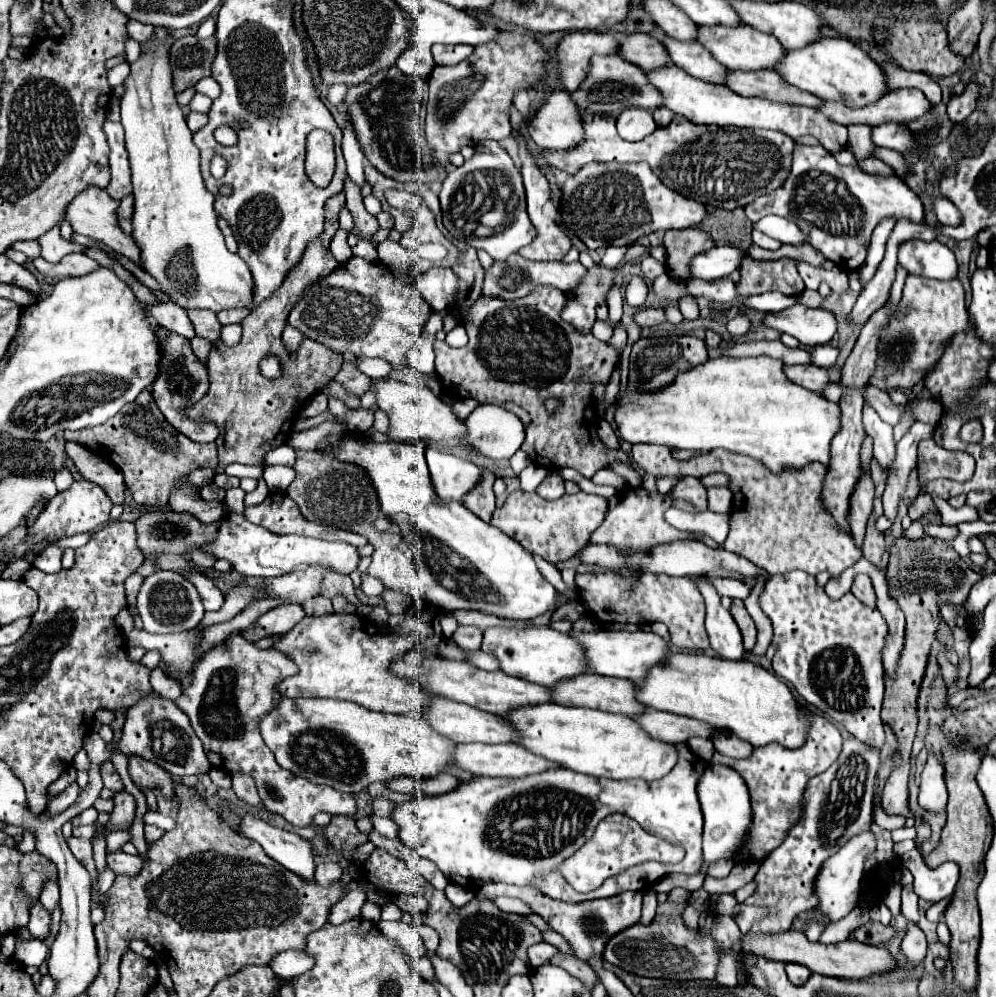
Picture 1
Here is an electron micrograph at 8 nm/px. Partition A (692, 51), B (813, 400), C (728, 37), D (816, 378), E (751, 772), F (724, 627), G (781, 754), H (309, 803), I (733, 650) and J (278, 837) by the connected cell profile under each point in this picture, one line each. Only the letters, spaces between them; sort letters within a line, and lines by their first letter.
A
B
C
D
E G
F I
H
J

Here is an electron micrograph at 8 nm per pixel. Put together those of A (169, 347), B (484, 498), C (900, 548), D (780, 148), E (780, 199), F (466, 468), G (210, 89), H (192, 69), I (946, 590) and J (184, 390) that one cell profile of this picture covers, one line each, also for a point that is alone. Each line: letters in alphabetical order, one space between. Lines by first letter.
A J
B
C I
D
E
F
G
H

